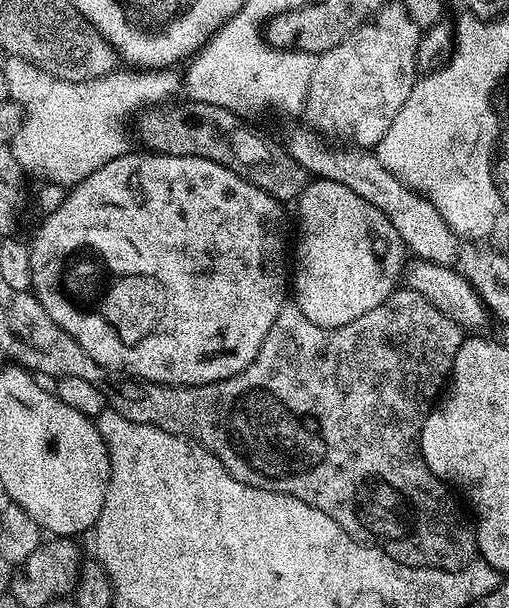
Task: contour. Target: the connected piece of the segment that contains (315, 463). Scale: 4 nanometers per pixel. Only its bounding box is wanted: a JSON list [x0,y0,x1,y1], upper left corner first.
[104,290,477,571]

